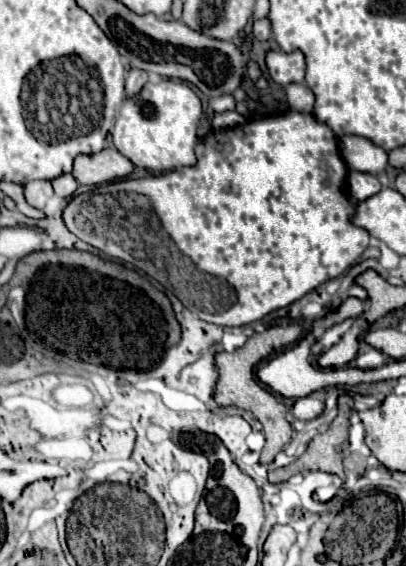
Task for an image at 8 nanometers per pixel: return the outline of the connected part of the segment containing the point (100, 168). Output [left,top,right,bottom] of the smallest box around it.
[73,146,133,184]

